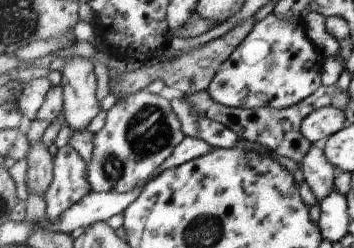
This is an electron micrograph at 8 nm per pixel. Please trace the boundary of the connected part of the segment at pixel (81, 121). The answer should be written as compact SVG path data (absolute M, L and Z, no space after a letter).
M66 58L60 71L66 125L75 131L86 131L100 113L100 101L96 97L96 73L92 61L87 58L69 58Z

